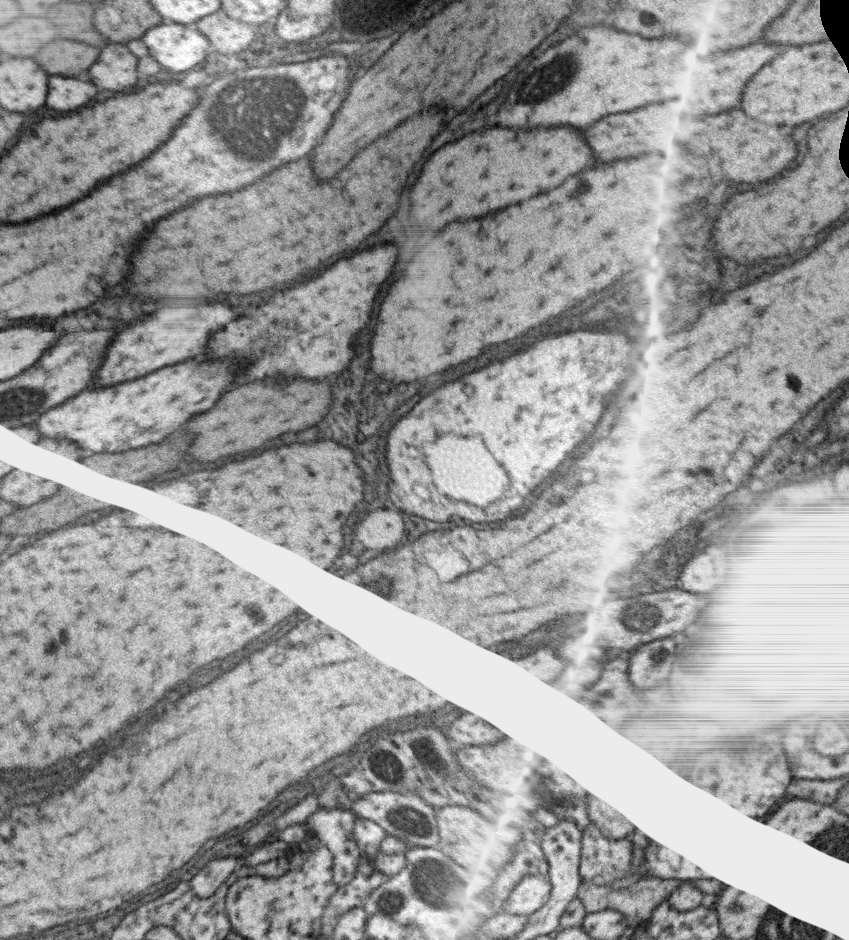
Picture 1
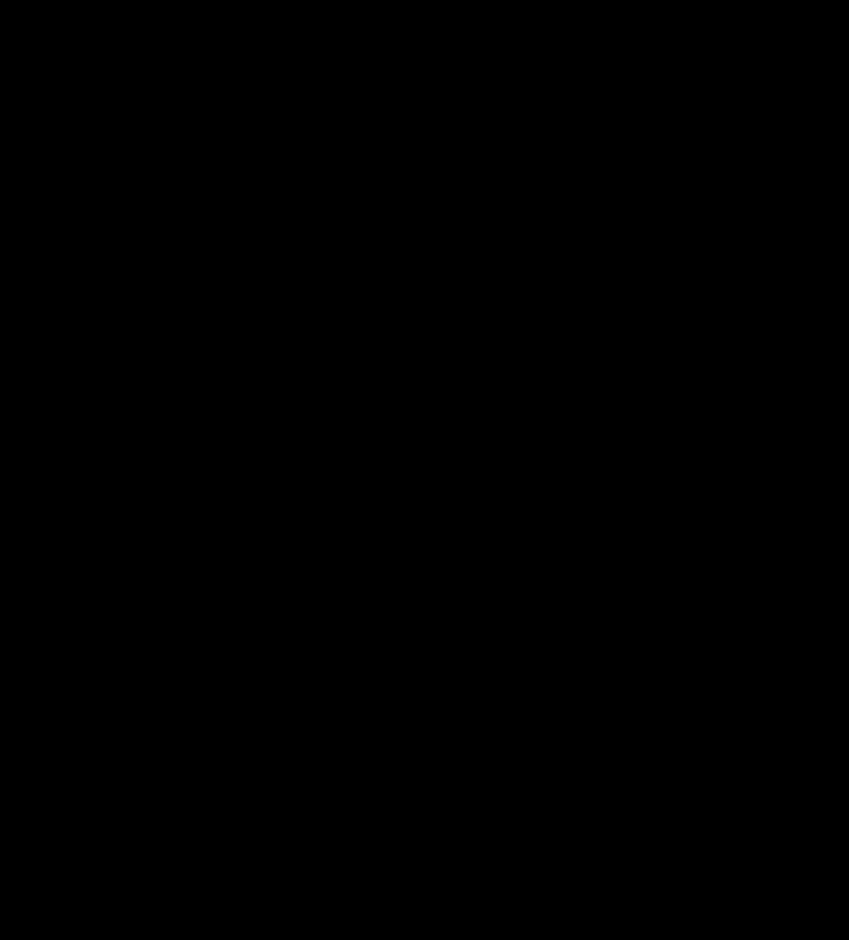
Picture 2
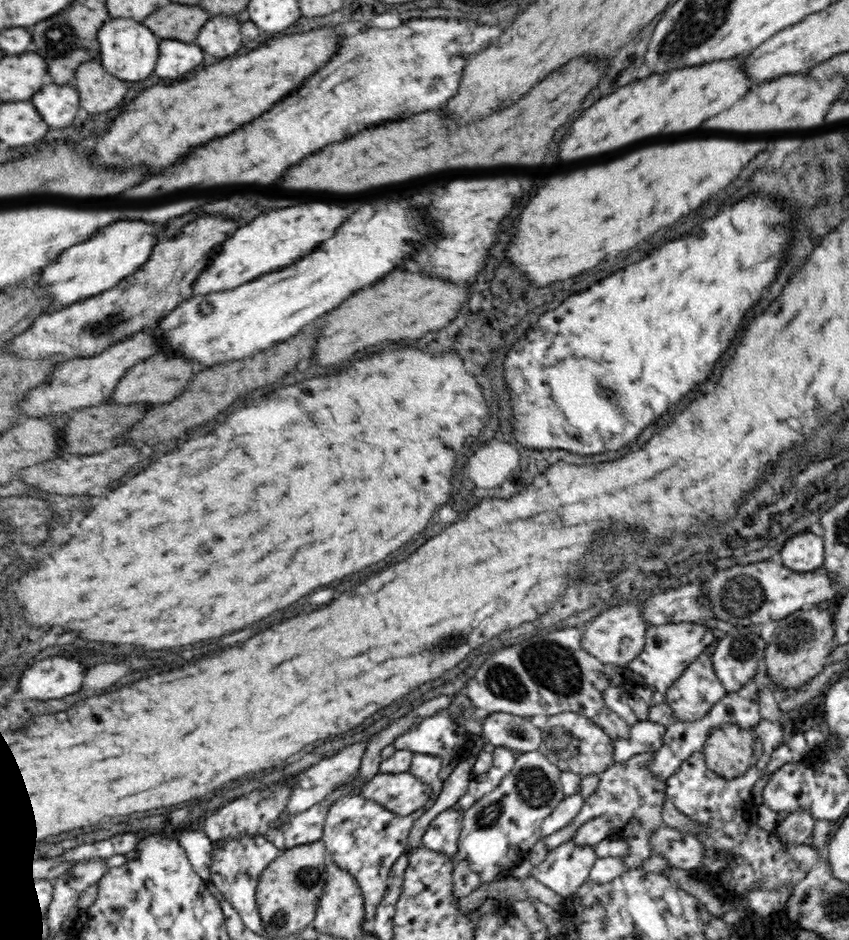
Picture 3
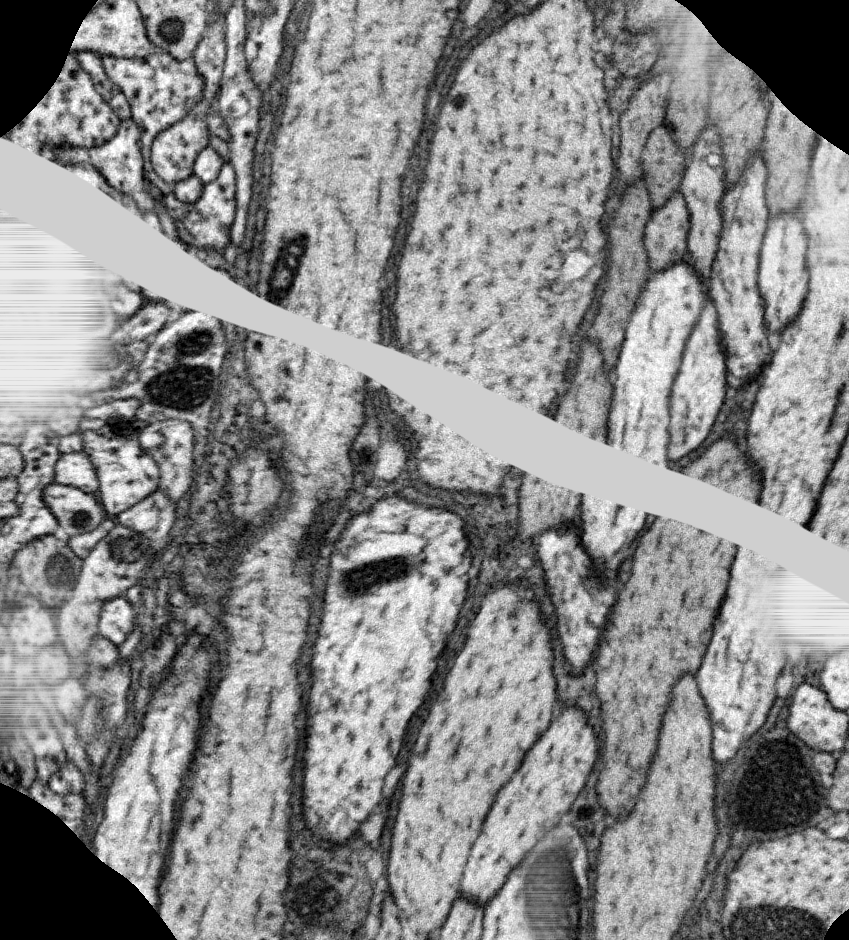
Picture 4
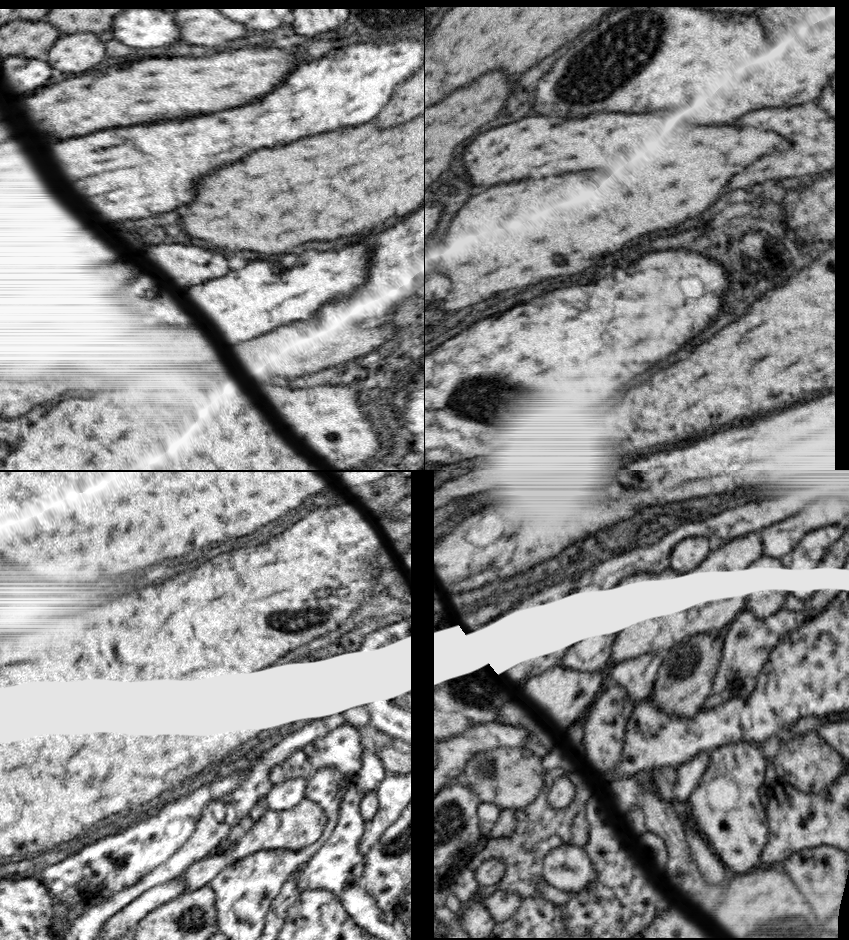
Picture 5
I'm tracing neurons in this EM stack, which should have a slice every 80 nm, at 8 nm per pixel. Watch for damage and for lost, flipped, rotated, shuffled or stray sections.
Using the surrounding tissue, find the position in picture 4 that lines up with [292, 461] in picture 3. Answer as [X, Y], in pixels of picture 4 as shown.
[533, 248]

